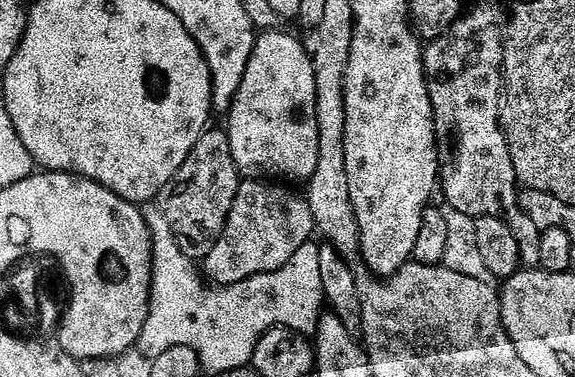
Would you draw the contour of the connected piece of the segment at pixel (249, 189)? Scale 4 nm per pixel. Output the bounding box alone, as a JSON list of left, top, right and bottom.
[205,179,316,286]

